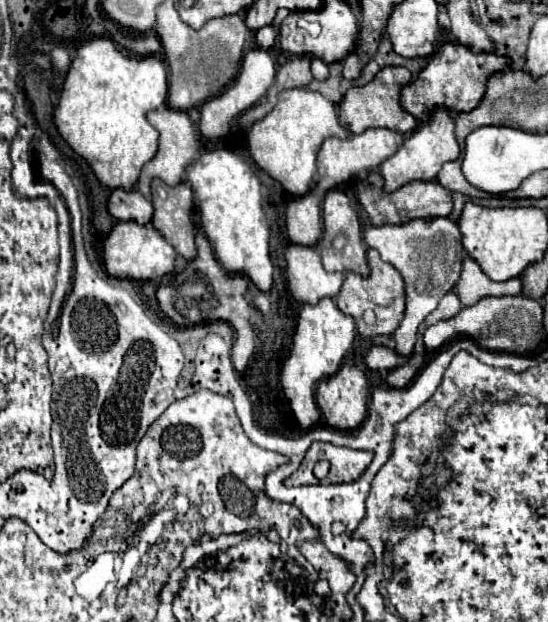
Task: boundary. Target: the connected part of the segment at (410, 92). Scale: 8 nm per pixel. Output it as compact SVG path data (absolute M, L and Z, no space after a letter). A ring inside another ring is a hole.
M445 43L427 63L427 67L419 73L419 79L405 85L401 89L401 107L413 115L419 121L429 121L429 115L437 107L445 107L453 113L467 113L473 111L487 87L487 79L493 73L501 73L507 69L507 57L501 57L497 53L479 53L473 55L467 47L463 45L453 45Z

